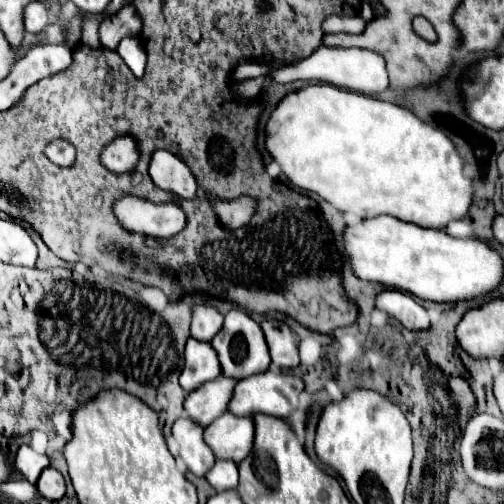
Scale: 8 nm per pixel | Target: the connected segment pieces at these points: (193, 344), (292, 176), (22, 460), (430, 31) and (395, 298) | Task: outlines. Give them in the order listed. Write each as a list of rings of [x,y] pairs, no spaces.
[[[188,339],[184,357],[186,357],[186,363],[180,375],[180,387],[186,393],[198,389],[206,381],[212,381],[220,375],[220,363],[210,343]]]
[[[328,83],[288,93],[278,103],[266,125],[266,149],[296,189],[318,193],[336,209],[362,219],[394,215],[422,227],[444,229],[448,221],[462,219],[472,205],[472,181],[464,177],[464,159],[442,129],[420,121],[406,107]]]
[[[22,445],[16,453],[16,461],[14,461],[16,469],[32,483],[36,483],[36,479],[40,477],[42,469],[46,469],[50,465],[50,459],[46,455],[36,453],[30,445]]]
[[[416,17],[414,23],[412,23],[412,27],[414,27],[414,31],[416,31],[422,39],[426,39],[426,41],[430,41],[430,43],[436,41],[436,31],[434,31],[432,23],[426,21],[424,17]]]
[[[386,289],[376,297],[376,307],[384,309],[394,317],[402,327],[412,331],[428,331],[430,317],[428,311],[414,301],[410,293],[398,289]]]

